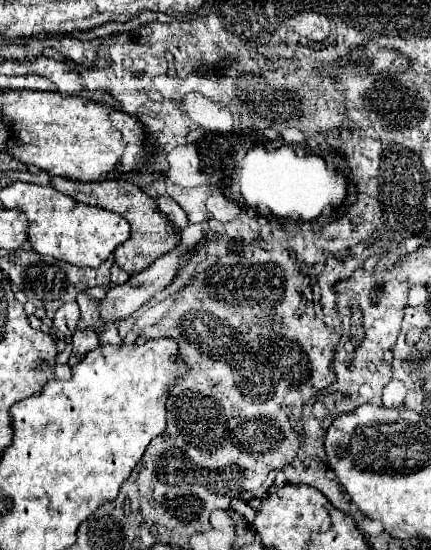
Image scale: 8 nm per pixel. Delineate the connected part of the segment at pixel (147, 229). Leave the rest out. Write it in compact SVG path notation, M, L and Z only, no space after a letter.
M51 176L51 186L55 190L59 190L59 192L71 196L71 198L75 198L77 202L93 204L93 206L117 212L117 214L121 214L121 216L127 218L127 222L131 224L131 236L121 246L117 246L117 250L113 252L115 254L115 264L121 266L127 274L135 274L135 272L145 270L161 254L167 254L169 250L173 250L179 244L179 230L173 226L173 222L169 222L169 218L163 212L159 212L155 200L151 196L147 196L133 182L127 182L127 180L77 182L77 180L61 178L61 176Z

